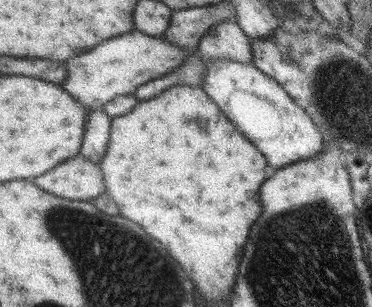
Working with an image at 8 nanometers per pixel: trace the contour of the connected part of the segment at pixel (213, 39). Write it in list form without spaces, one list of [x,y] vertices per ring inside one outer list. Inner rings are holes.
[[[233,19],[217,21],[200,40],[198,55],[204,60],[231,59],[252,63],[252,43]]]

